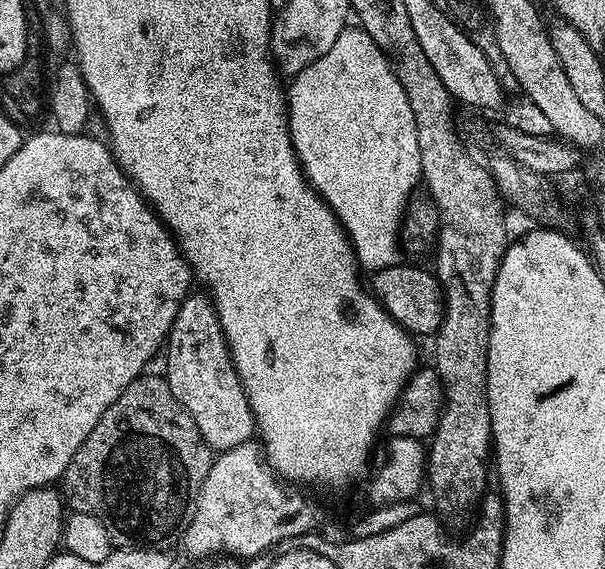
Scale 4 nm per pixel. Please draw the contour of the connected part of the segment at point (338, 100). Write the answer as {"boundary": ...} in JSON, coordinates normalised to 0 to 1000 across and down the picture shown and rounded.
{"boundary":[[[531,95],[534,104],[534,127],[521,127],[521,141],[488,141],[504,148],[507,169],[473,169],[474,172],[474,227],[481,230],[481,255],[488,265],[489,278],[494,279],[494,292],[507,311],[509,323],[526,337],[550,369],[550,376],[560,385],[560,395],[574,406],[574,417],[580,420],[580,431],[587,441],[588,453],[593,455],[595,473],[618,482],[636,469],[650,469],[661,462],[660,436],[663,438],[663,395],[666,376],[673,369],[673,353],[679,350],[688,336],[686,322],[691,325],[696,316],[696,271],[689,257],[689,236],[660,236],[660,225],[681,225],[686,220],[683,193],[676,186],[676,172],[661,156],[660,141],[651,130],[633,134],[626,120],[620,120],[620,105],[613,98],[539,98]]]}

